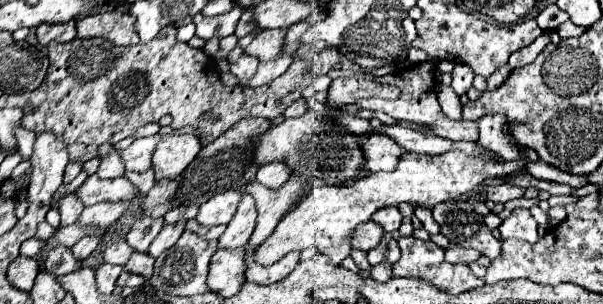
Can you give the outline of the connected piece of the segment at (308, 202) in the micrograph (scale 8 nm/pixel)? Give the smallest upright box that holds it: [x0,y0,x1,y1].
[253,152,525,266]

